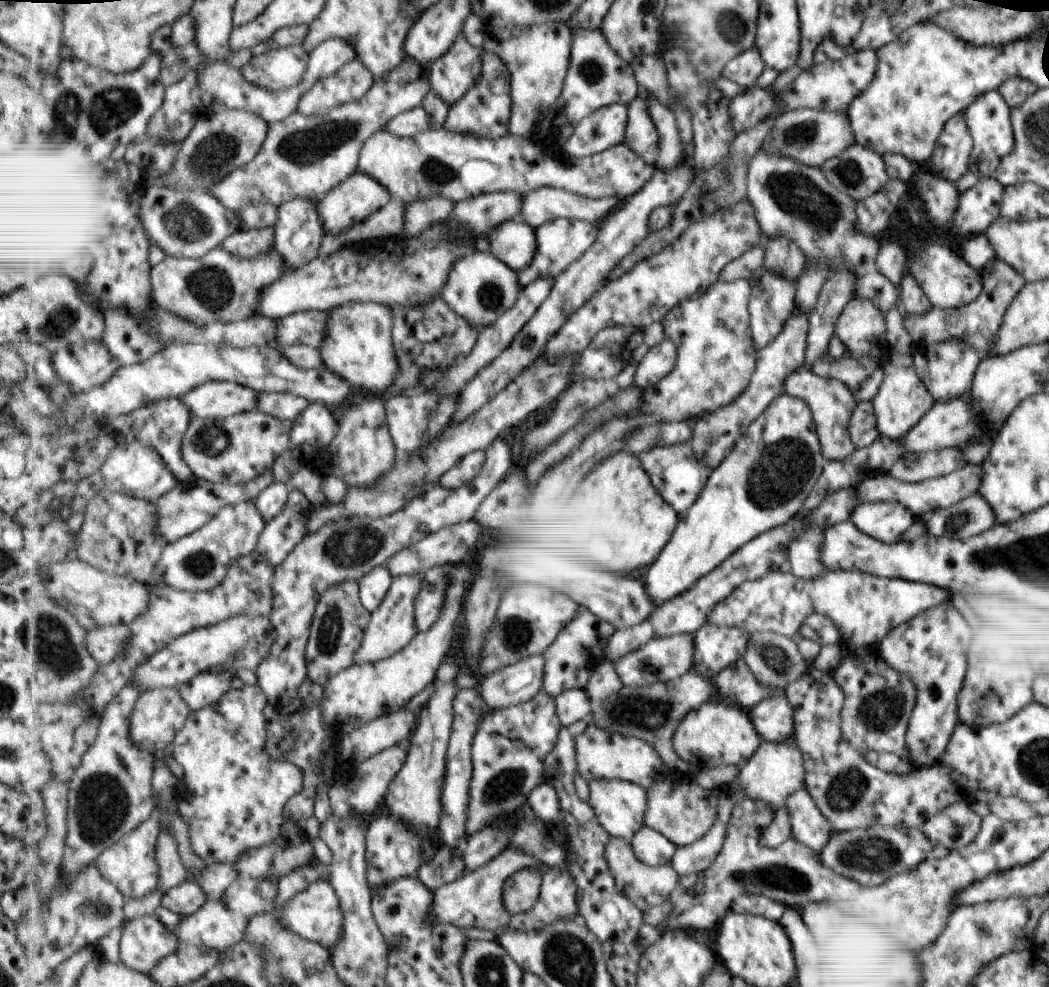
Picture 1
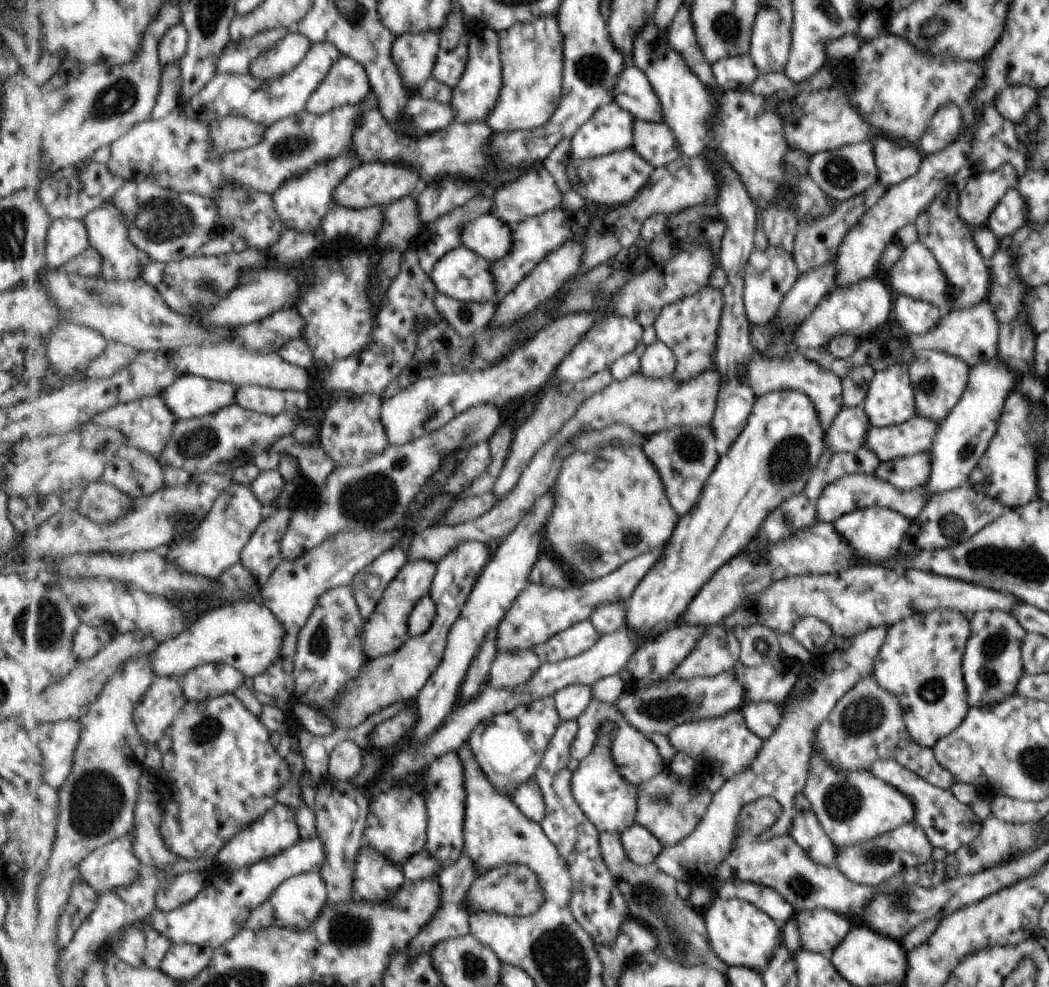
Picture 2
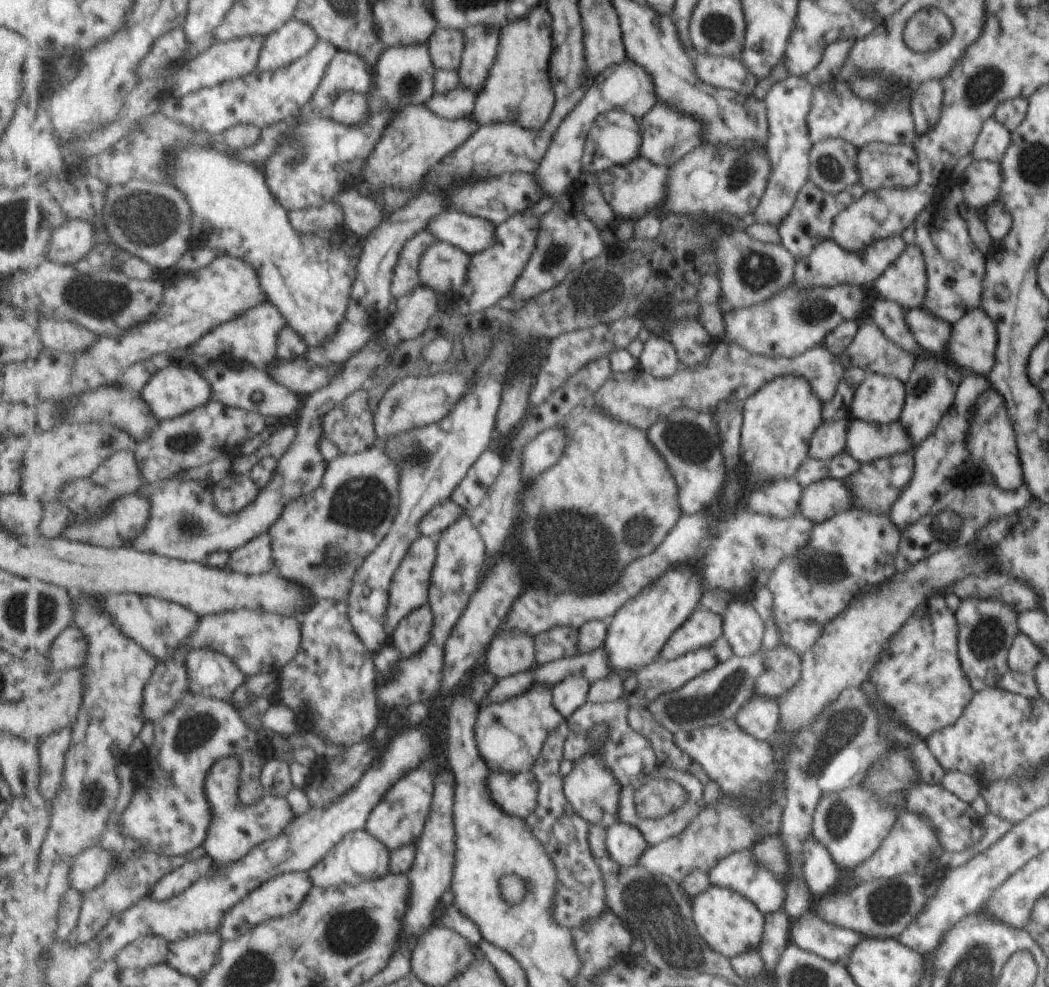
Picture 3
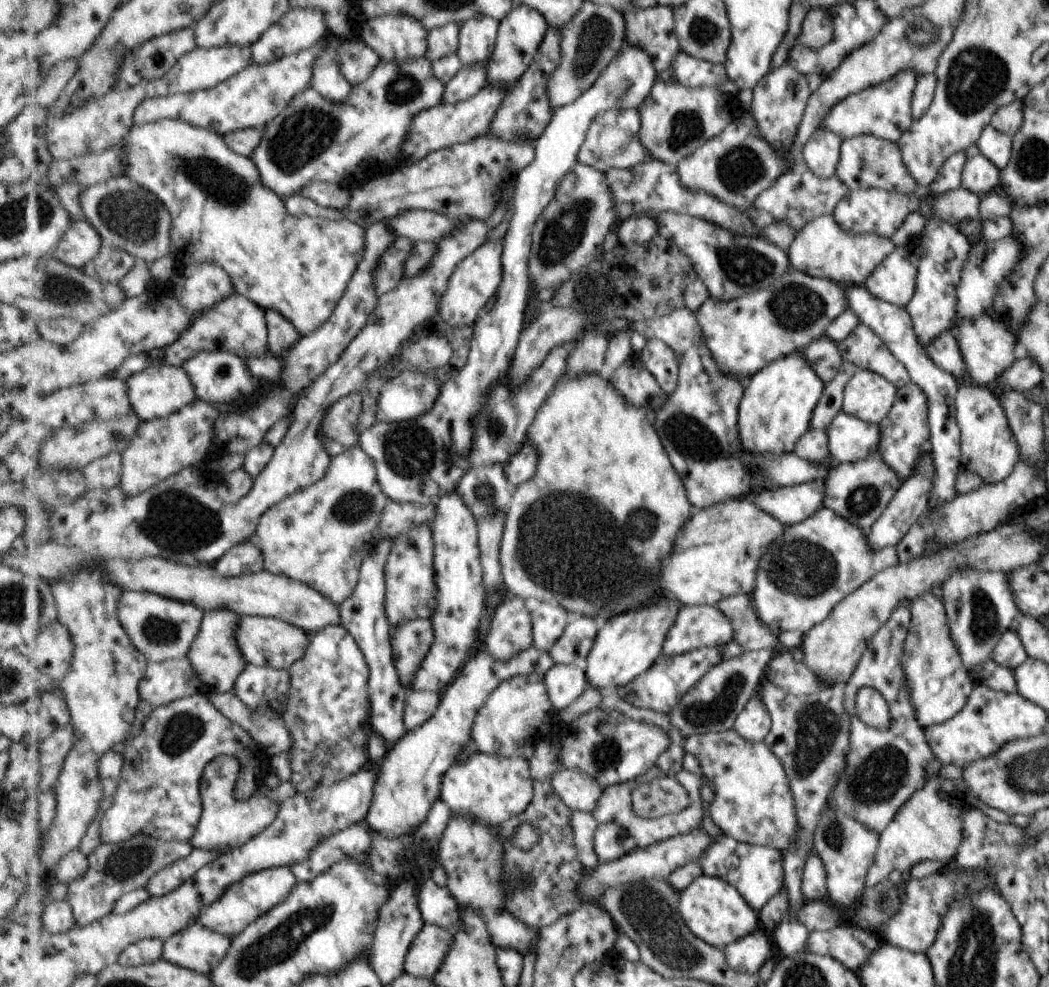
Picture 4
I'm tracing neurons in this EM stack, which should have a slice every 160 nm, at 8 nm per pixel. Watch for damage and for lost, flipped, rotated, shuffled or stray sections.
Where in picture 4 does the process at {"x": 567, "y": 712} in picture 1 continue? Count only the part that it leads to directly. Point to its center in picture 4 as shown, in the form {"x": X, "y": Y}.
{"x": 566, "y": 682}

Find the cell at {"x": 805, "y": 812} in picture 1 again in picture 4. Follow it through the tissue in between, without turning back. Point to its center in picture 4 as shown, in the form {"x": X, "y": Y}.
{"x": 813, "y": 882}

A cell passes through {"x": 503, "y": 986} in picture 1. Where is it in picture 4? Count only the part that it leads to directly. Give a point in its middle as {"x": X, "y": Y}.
{"x": 429, "y": 952}

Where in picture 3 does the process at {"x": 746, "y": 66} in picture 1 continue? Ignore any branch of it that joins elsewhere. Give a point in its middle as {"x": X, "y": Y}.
{"x": 723, "y": 73}

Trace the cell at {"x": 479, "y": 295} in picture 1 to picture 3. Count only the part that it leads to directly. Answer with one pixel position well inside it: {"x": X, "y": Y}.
{"x": 445, "y": 269}

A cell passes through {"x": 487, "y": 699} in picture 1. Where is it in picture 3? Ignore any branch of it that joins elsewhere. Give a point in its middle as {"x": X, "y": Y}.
{"x": 512, "y": 653}

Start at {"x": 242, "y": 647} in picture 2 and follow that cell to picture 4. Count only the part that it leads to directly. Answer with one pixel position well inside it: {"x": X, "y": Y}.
{"x": 266, "y": 642}

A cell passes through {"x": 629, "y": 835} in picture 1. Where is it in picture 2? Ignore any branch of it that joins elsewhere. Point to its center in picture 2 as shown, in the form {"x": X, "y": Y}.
{"x": 611, "y": 802}

